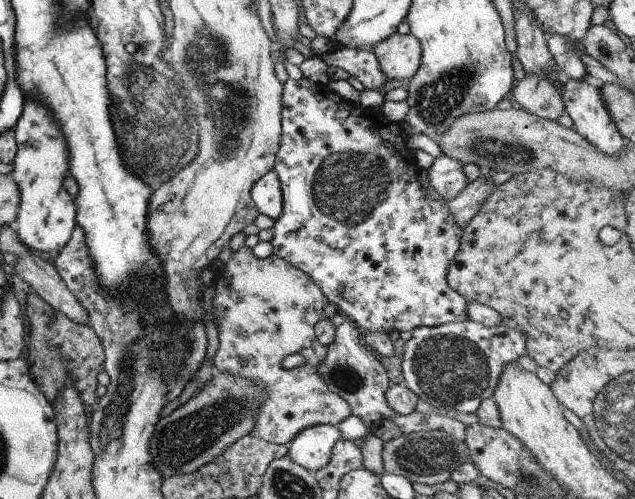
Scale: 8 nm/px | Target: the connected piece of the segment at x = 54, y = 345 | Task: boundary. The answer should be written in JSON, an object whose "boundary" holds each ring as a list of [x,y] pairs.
{"boundary":[[[36,293],[27,297],[27,321],[29,321],[28,369],[35,386],[53,405],[57,395],[70,382],[81,399],[84,411],[91,416],[98,403],[97,376],[104,371],[104,348],[95,331],[85,324],[78,324],[55,310]]]}

